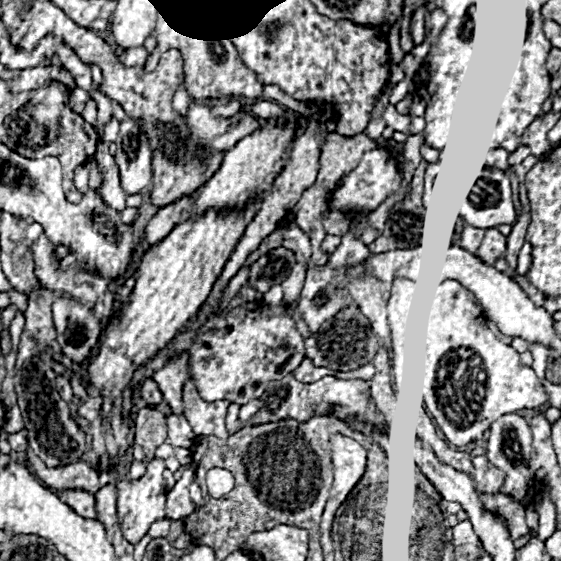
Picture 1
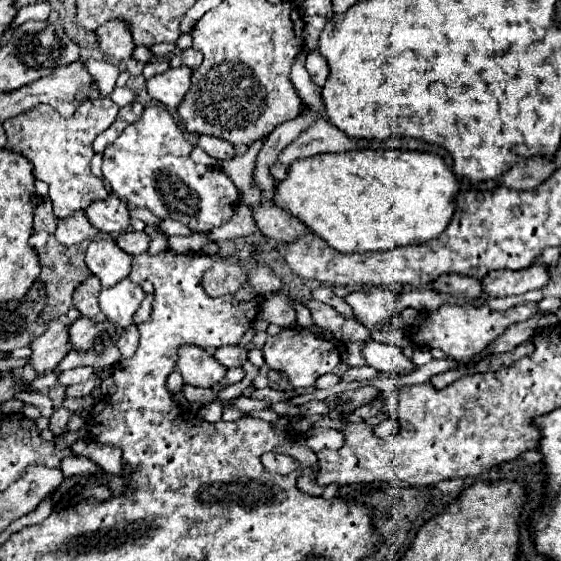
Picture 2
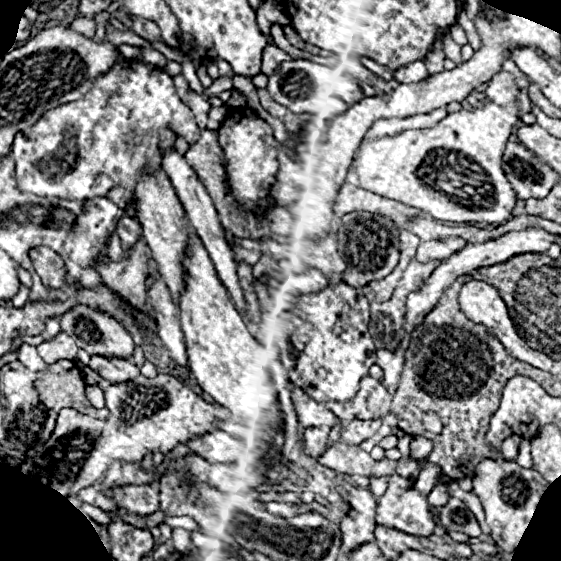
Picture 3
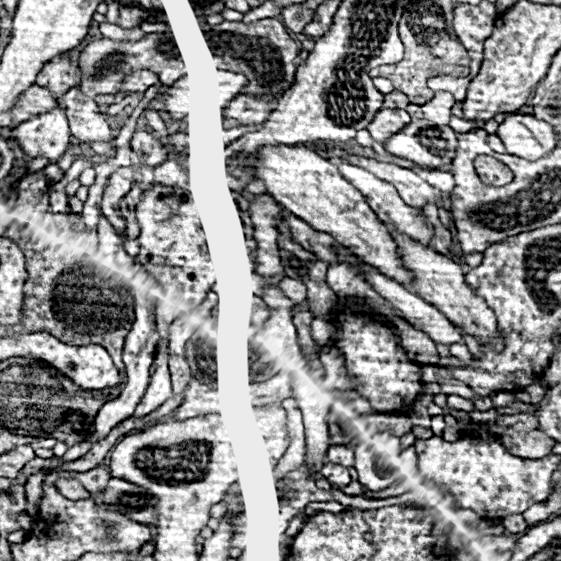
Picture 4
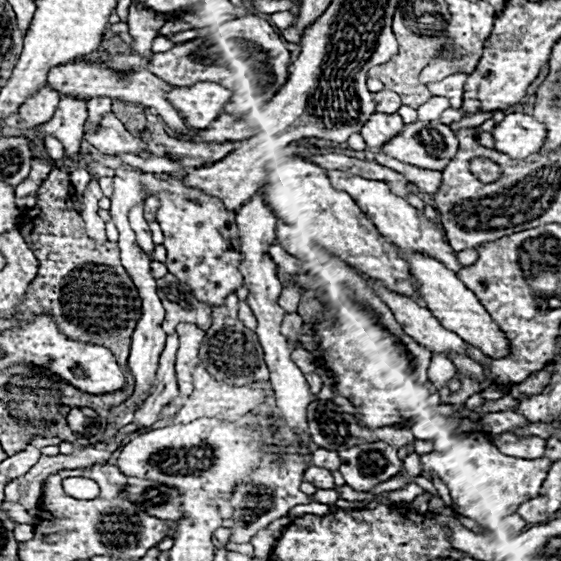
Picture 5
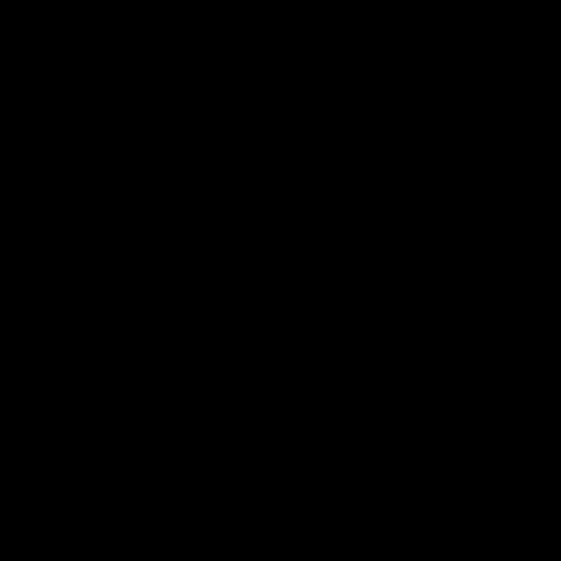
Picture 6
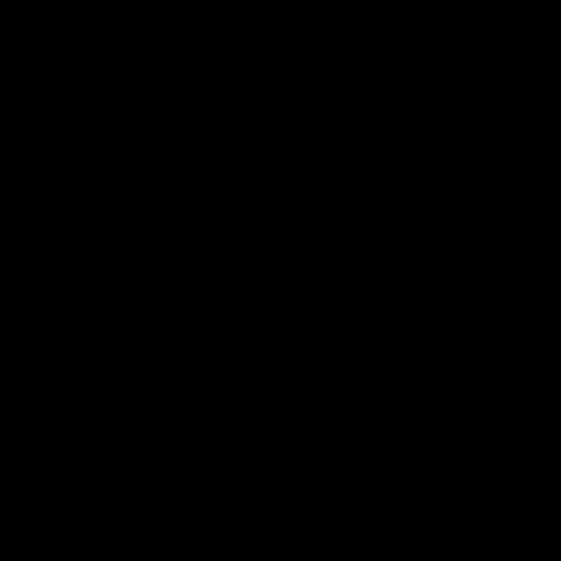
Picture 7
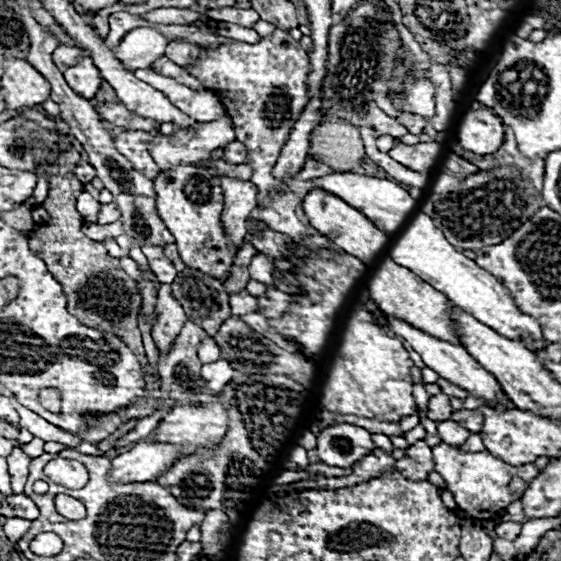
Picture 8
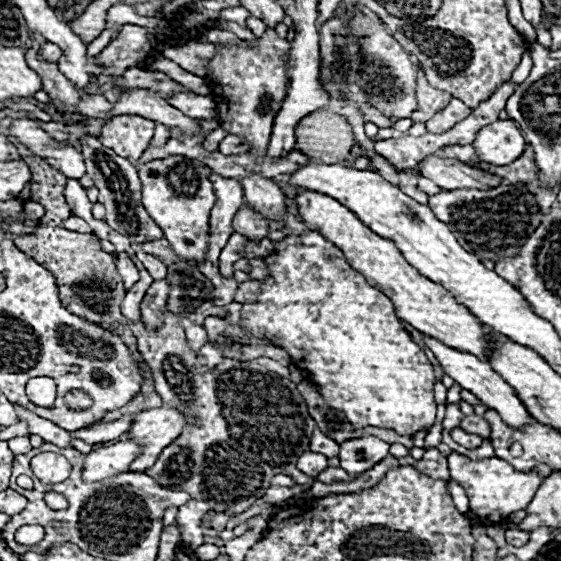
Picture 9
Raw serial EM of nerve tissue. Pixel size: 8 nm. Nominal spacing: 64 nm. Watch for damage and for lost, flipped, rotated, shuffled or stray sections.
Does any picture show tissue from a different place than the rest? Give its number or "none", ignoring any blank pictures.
2

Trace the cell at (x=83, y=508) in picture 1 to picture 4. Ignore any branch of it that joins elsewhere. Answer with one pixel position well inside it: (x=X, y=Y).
(x=59, y=74)

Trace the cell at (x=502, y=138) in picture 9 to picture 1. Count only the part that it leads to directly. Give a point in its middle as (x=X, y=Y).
(x=134, y=17)

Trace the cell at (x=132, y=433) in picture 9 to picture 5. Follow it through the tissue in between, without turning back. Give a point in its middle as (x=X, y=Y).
(x=214, y=399)

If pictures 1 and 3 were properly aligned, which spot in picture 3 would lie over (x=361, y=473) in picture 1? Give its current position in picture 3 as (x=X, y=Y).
(x=495, y=295)

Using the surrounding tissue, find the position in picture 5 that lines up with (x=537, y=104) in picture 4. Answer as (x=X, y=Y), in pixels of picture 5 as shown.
(x=537, y=103)

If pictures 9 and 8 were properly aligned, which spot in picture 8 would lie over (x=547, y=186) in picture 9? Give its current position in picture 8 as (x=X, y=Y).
(x=530, y=178)

